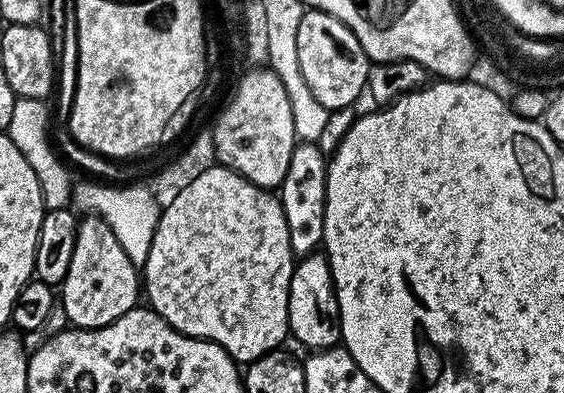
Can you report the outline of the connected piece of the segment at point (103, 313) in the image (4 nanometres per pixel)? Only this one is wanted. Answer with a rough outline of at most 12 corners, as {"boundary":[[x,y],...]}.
{"boundary":[[100,214],[77,224],[59,284],[70,324],[111,325],[138,306],[139,269]]}

